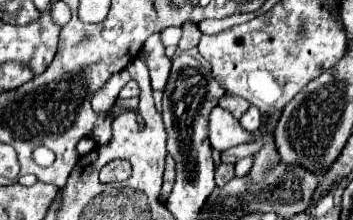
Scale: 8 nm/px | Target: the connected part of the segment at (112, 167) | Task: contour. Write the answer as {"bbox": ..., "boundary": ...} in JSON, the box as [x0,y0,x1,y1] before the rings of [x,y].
{"bbox":[100,161,130,183],"boundary":[[[110,161],[100,171],[100,181],[108,183],[108,179],[128,179],[130,177],[130,163],[128,161]]]}

